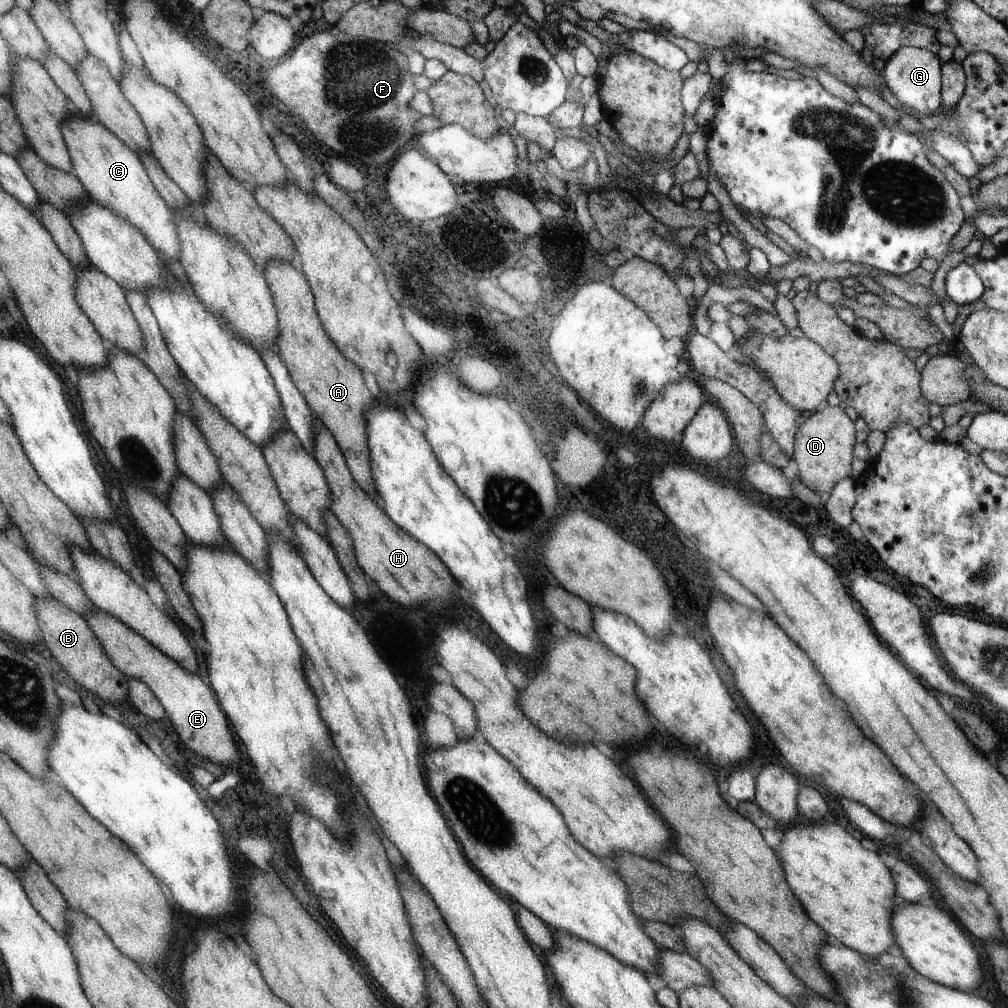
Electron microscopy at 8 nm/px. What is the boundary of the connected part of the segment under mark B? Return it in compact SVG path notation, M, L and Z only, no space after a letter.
M55 596L35 598L36 616L39 620L42 644L56 657L64 674L70 675L75 682L93 692L102 700L116 706L127 697L128 677L120 672L103 653L102 645L93 635L94 631L77 612L62 604Z

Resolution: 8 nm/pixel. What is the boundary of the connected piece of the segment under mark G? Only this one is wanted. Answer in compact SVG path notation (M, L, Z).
M904 46L882 64L882 74L888 90L891 90L891 94L894 94L899 102L911 108L914 114L932 116L943 106L942 68L943 62L935 52Z

